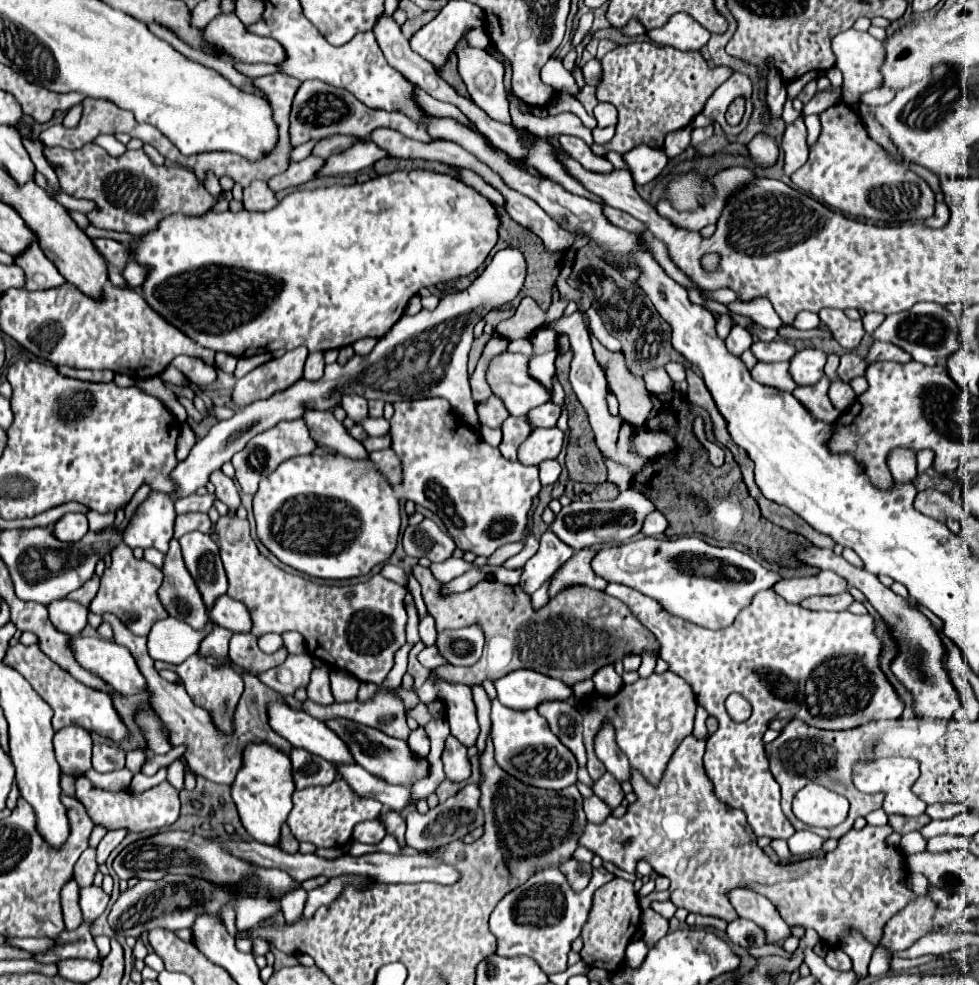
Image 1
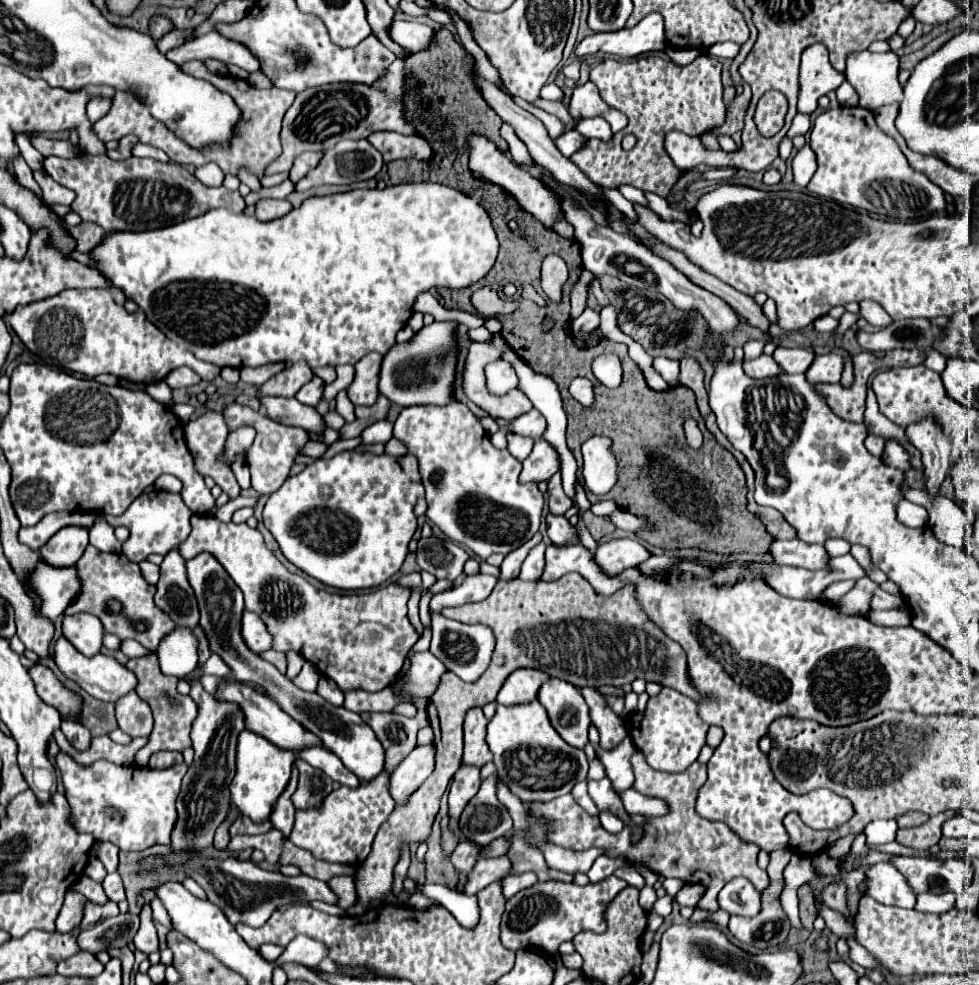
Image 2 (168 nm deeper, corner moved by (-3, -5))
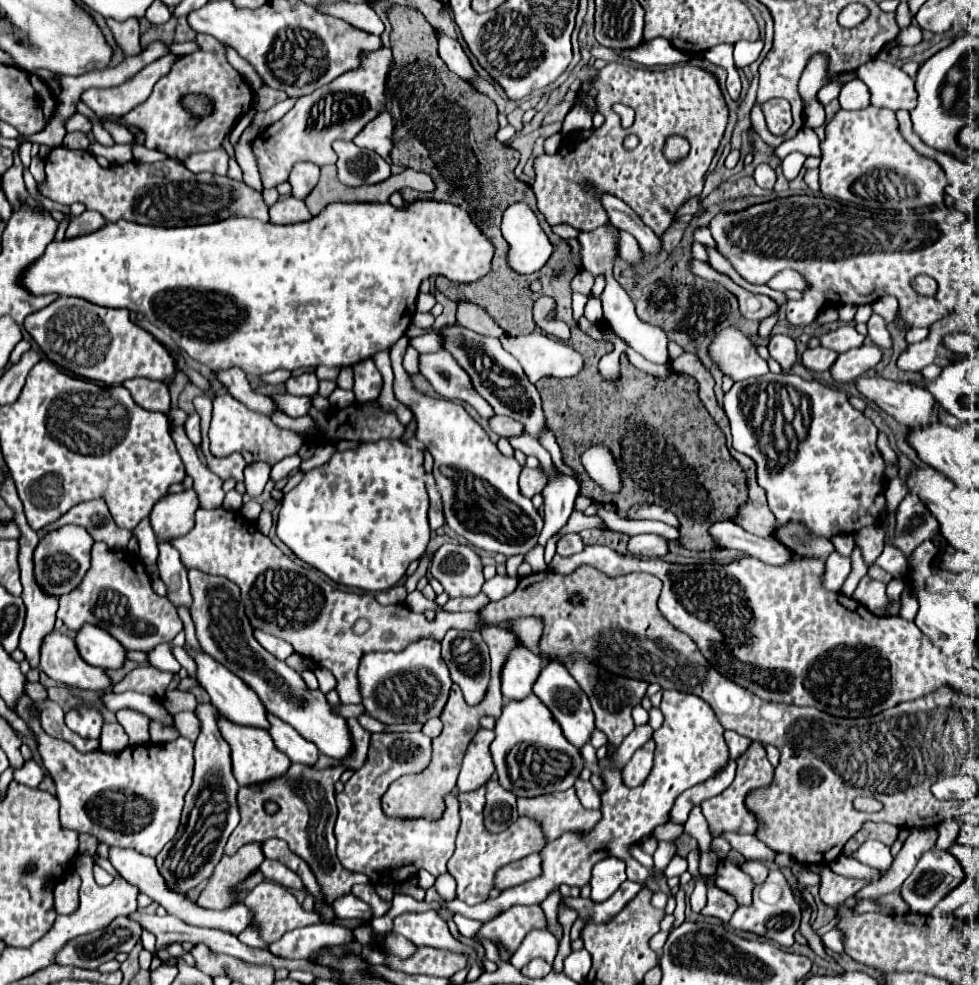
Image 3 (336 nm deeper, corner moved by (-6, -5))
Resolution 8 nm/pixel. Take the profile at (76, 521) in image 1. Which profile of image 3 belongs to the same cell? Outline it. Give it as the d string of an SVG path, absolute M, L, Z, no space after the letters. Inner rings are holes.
M64 525L56 531L50 531L46 537L40 539L36 551L34 551L34 579L38 587L46 595L62 597L74 587L78 587L90 569L90 549L92 549L92 537L90 533L80 525Z

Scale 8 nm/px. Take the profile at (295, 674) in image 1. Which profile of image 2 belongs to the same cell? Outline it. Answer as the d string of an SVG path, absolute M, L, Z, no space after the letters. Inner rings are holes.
M211 655L207 659L207 663L203 665L203 675L217 675L217 677L227 677L231 675L231 669L227 667L227 663L219 657L219 655Z

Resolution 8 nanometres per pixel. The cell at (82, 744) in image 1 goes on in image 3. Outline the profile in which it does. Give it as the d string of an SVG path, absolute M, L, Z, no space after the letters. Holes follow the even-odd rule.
M76 705L66 713L66 725L78 733L80 737L88 737L88 739L98 739L102 733L102 725L104 725L104 717L102 711L98 707L90 707L90 705Z

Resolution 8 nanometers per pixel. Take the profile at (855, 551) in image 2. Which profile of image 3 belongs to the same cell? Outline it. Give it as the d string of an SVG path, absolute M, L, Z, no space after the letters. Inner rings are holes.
M882 525L864 527L864 529L854 533L854 541L856 541L856 545L860 545L864 561L868 565L874 565L876 557L882 553L882 547L884 547L882 545L882 541L884 541L884 529L882 529Z

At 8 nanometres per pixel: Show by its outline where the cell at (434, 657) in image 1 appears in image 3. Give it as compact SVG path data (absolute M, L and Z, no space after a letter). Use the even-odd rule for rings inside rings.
M418 639L400 653L374 651L364 655L358 667L358 681L364 715L370 715L384 725L424 725L428 719L440 717L452 687L448 667L440 655L440 643L434 639Z

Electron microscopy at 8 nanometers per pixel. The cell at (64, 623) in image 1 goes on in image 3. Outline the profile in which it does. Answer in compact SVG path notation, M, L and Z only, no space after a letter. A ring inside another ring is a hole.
M84 625L76 635L76 645L88 665L100 667L104 671L124 667L126 649L116 639L110 639L110 635L106 635L106 631L100 627Z

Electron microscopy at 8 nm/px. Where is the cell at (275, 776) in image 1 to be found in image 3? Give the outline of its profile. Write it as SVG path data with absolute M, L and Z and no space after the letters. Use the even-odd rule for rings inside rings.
M216 713L216 717L218 717L218 729L220 729L222 737L226 739L226 743L230 745L232 773L234 773L238 785L250 785L250 783L268 781L268 779L280 777L280 775L284 775L288 771L290 759L282 751L276 749L276 745L272 743L272 737L268 735L266 729L236 725L236 723L228 721L226 717L222 717L220 713Z

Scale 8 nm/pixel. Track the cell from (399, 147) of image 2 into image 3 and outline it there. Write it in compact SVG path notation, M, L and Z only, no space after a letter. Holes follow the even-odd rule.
M382 111L378 115L378 119L372 119L356 137L354 143L358 147L366 147L376 151L378 155L382 155L384 159L388 159L390 151L392 151L392 133L394 133L394 123L390 119L388 111Z

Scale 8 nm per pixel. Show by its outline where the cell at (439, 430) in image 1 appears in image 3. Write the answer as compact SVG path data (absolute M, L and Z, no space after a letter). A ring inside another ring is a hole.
M402 335L390 349L394 369L394 395L410 407L416 417L416 437L428 447L434 457L434 479L442 493L446 523L474 547L502 553L506 557L530 551L544 527L544 519L518 489L522 467L514 457L504 457L490 441L484 429L466 413L460 403L434 399L414 389L410 375L402 367L402 357L408 347L408 337Z

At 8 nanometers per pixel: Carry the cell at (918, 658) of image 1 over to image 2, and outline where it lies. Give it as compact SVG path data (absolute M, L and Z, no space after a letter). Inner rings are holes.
M801 539L791 541L775 541L769 551L779 565L793 565L793 567L805 567L805 569L823 569L827 567L829 553L823 545L815 543L803 543Z

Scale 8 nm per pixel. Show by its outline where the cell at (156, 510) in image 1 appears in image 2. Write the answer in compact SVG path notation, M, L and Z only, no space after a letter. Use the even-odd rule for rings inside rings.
M155 489L155 491L139 495L123 515L119 515L119 517L107 515L107 523L109 525L123 525L129 529L129 539L123 543L123 553L131 561L139 563L153 553L167 555L167 551L179 547L179 543L183 543L183 539L187 539L187 535L191 531L191 525L189 525L191 515L193 513L183 503L179 493Z

